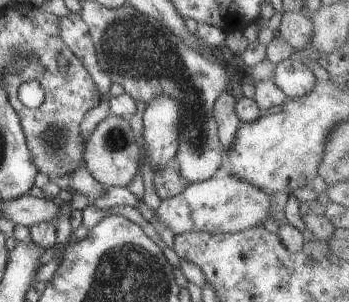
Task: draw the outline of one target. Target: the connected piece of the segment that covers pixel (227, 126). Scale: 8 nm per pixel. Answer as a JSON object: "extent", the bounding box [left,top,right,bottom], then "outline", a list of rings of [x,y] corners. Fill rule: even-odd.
{"extent":[214,90,241,149],"outline":[[[230,90],[221,92],[214,103],[214,118],[218,125],[218,136],[223,148],[227,149],[235,139],[237,128],[241,123],[234,112],[235,97]]]}

